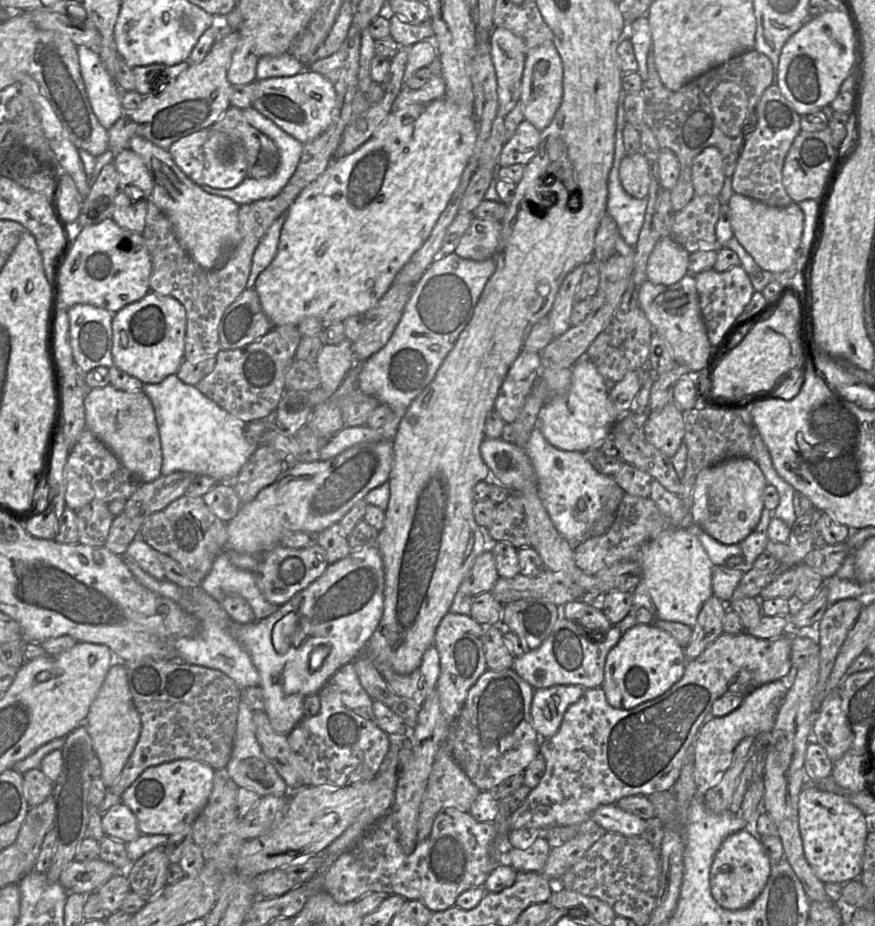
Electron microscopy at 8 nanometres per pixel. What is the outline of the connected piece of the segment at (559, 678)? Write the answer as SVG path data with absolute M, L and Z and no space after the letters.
M560 615L543 643L536 649L515 657L512 668L534 689L566 684L580 684L586 688L601 687L607 655L619 642L622 634L619 626L613 625L602 640L592 641L580 632L575 623Z

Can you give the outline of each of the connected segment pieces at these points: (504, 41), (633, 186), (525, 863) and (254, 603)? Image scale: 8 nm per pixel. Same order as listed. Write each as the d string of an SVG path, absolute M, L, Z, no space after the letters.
M503 27L493 29L490 44L497 77L498 110L505 117L521 99L526 53L522 41Z
M642 152L625 155L620 163L619 179L631 197L636 199L648 197L650 167Z
M540 835L526 849L511 847L508 851L509 865L517 872L542 872L551 848L551 841Z
M223 551L199 587L220 603L227 595L239 595L250 605L256 620L273 614L279 606L265 599L255 582L255 573L240 569L230 561L230 552Z

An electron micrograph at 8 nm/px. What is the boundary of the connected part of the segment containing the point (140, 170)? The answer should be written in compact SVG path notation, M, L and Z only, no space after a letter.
M129 148L123 149L115 154L113 163L118 172L120 190L123 191L127 185L133 185L142 190L145 200L150 199L153 180L147 167L135 152Z

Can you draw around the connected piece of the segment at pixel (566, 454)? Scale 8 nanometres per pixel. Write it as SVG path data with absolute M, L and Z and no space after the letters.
M536 427L525 451L537 477L538 495L559 533L572 545L604 534L612 525L625 491L614 477L598 472L581 452L552 446Z

